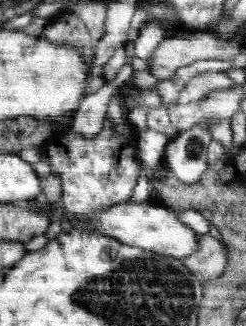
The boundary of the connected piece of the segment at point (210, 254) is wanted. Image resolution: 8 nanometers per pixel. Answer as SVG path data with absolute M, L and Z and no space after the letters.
M210 235L199 239L199 251L195 255L181 260L197 279L206 284L212 284L215 278L223 275L228 262L222 243Z

